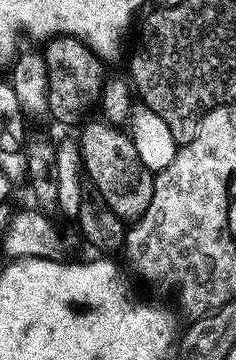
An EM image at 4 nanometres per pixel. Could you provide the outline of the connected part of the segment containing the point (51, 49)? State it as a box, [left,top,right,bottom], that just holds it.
[43,36,107,120]

